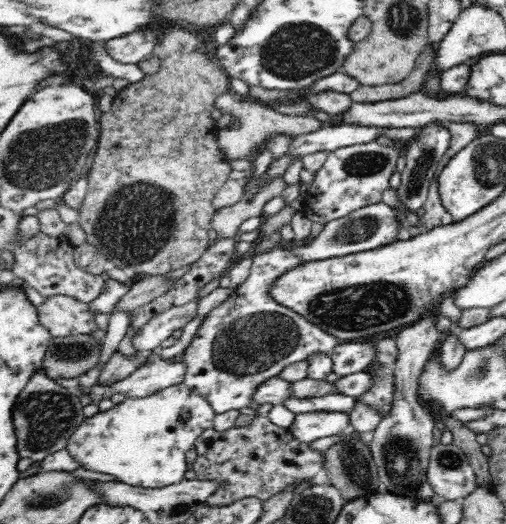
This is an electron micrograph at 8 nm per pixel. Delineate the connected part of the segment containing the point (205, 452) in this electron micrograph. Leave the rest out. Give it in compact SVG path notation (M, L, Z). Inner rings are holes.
M253 416L248 425L229 428L223 432L215 432L209 428L203 432L194 447L197 451L197 460L192 469L195 480L219 483L219 488L207 497L205 507L228 506L248 496L267 500L289 484L299 482L301 478L313 478L323 468L323 454L311 451L306 443L297 443L297 440L291 439L288 429L275 426L266 416Z

